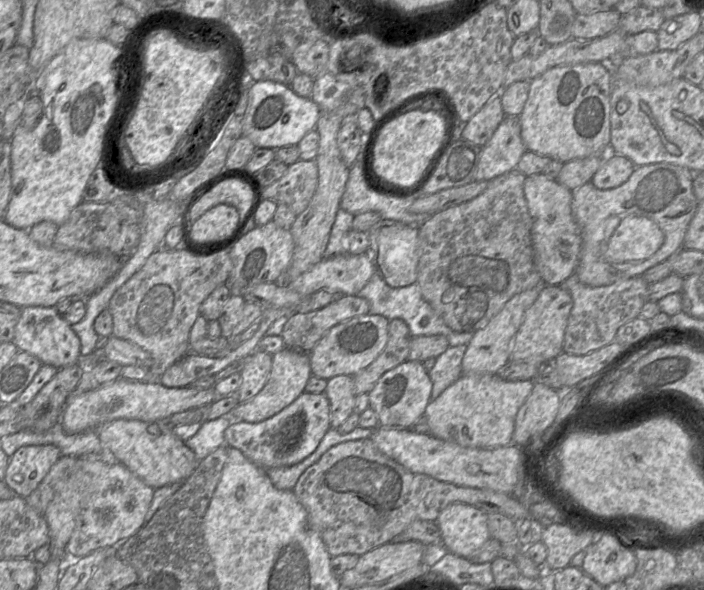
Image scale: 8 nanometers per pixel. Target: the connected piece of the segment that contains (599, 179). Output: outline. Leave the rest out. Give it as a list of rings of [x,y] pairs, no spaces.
[[[615,156],[603,161],[591,183],[601,190],[617,188],[629,179],[635,168],[636,166],[627,157]]]

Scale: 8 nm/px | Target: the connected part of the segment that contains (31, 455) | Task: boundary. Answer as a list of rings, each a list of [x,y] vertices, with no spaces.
[[[51,444],[23,446],[10,457],[4,483],[16,496],[26,498],[61,456],[59,448]]]

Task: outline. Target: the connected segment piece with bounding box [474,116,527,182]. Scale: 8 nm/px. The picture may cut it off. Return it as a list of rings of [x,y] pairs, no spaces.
[[[505,116],[492,138],[481,147],[474,181],[490,182],[516,169],[526,151],[519,117]]]

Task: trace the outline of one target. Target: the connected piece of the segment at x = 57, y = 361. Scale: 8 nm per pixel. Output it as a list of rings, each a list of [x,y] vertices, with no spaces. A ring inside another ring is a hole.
[[[27,306],[22,308],[12,342],[19,351],[32,354],[42,364],[51,365],[58,369],[80,364],[80,339],[55,307]]]

